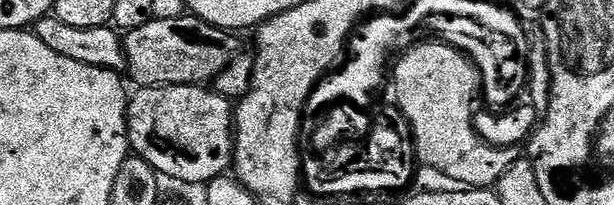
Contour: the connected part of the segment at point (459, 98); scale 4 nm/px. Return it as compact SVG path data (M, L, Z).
M440 39L428 40L412 45L395 62L396 74L390 77L390 85L396 88L395 104L412 129L419 164L437 169L457 186L491 189L506 171L510 171L515 161L521 160L521 150L516 147L496 148L476 133L472 111L472 96L478 93L476 66L467 52Z

